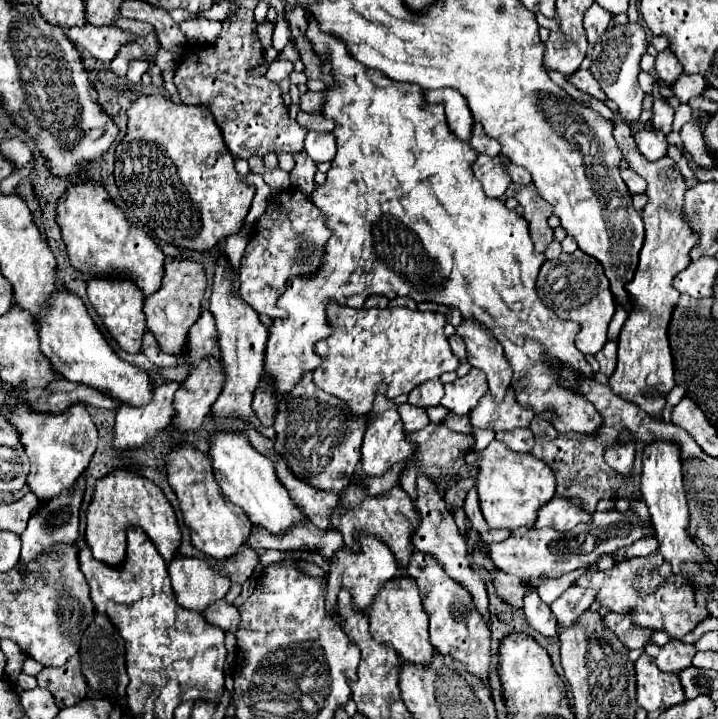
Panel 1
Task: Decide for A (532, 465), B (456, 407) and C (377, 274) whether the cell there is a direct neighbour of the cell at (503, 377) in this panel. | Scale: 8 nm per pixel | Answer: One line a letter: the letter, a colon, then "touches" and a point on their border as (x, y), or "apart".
A: apart
B: touches (484, 376)
C: touches (498, 342)

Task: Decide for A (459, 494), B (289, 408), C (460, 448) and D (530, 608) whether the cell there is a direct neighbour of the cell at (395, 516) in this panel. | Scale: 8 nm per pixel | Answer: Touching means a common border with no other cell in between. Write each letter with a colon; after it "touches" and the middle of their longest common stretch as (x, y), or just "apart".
A: apart
B: touches (346, 487)
C: touches (406, 493)
D: apart

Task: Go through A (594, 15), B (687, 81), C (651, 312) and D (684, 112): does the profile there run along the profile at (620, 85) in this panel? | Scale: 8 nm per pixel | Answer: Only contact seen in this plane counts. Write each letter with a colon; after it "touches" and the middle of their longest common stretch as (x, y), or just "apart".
A: touches (599, 40)
B: apart
C: touches (625, 120)
D: apart

